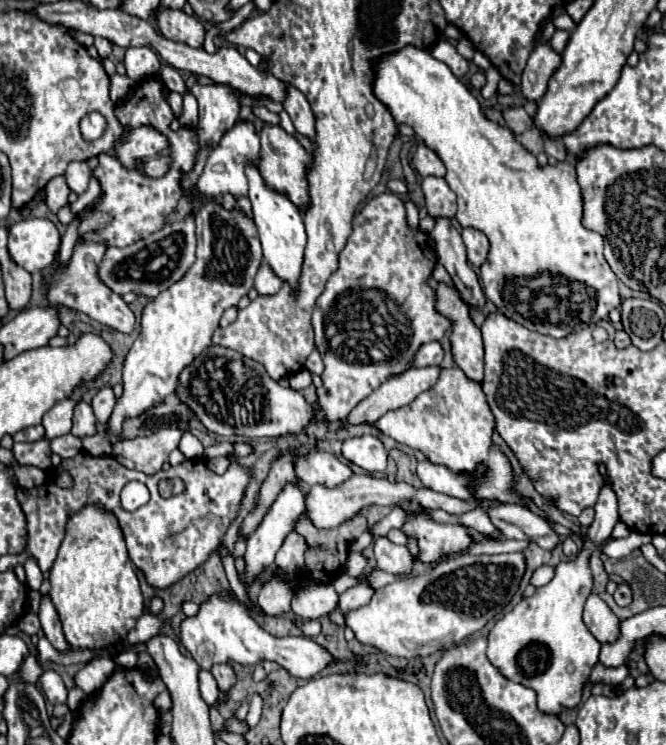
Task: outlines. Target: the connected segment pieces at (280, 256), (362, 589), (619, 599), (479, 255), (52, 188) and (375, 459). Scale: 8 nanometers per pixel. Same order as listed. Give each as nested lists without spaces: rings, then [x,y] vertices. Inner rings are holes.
[[[256,164],[246,166],[246,176],[248,176],[248,198],[252,202],[252,214],[260,232],[260,242],[264,248],[264,260],[272,266],[272,270],[292,286],[296,286],[300,268],[302,268],[302,256],[304,256],[304,246],[306,246],[306,230],[302,226],[302,212],[300,208],[286,196],[280,194],[264,184],[264,178],[258,170]]]
[[[364,580],[360,584],[356,584],[354,588],[346,590],[344,594],[340,594],[340,606],[338,606],[338,610],[334,610],[330,614],[332,622],[338,624],[338,626],[344,626],[344,614],[348,610],[356,610],[356,608],[368,604],[372,594],[374,594],[374,588],[368,582],[364,582]]]
[[[626,582],[618,584],[618,588],[614,592],[614,600],[616,600],[618,606],[628,606],[632,602],[632,588],[630,588],[630,584],[626,584]]]
[[[464,228],[462,230],[462,240],[468,248],[468,262],[476,268],[480,268],[486,258],[488,258],[488,250],[490,250],[490,242],[488,238],[480,232],[480,230],[474,230],[474,228]]]
[[[54,176],[48,184],[46,184],[46,204],[52,212],[58,212],[66,202],[68,202],[68,194],[70,188],[66,184],[64,176]]]
[[[372,434],[344,440],[342,454],[346,460],[358,464],[360,468],[364,468],[368,472],[382,472],[386,468],[388,454],[386,454],[380,438],[372,436]]]

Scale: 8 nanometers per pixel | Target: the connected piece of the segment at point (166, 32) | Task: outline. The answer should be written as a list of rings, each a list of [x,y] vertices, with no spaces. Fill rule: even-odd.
[[[170,8],[158,10],[156,28],[164,38],[184,42],[188,46],[202,46],[204,34],[206,34],[204,26],[194,16],[188,16],[182,10],[170,10]]]

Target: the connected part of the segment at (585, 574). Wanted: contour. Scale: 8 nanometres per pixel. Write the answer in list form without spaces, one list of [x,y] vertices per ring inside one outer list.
[[[604,466],[600,468],[600,474],[604,484],[594,506],[596,518],[584,536],[584,550],[576,556],[576,560],[558,564],[554,580],[538,588],[532,598],[524,598],[508,614],[504,614],[488,636],[488,660],[504,678],[536,690],[538,708],[546,714],[560,714],[562,710],[578,706],[582,688],[588,682],[602,648],[602,644],[582,622],[582,608],[592,592],[592,576],[588,568],[590,554],[612,534],[612,528],[618,522],[618,498],[612,490],[612,480],[606,476]]]

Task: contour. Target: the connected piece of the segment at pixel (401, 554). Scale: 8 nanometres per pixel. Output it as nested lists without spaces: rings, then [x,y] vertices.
[[[382,536],[382,538],[374,540],[374,556],[376,556],[380,570],[392,572],[398,576],[408,576],[412,558],[410,558],[410,552],[406,550],[406,546],[392,544],[386,536]]]

